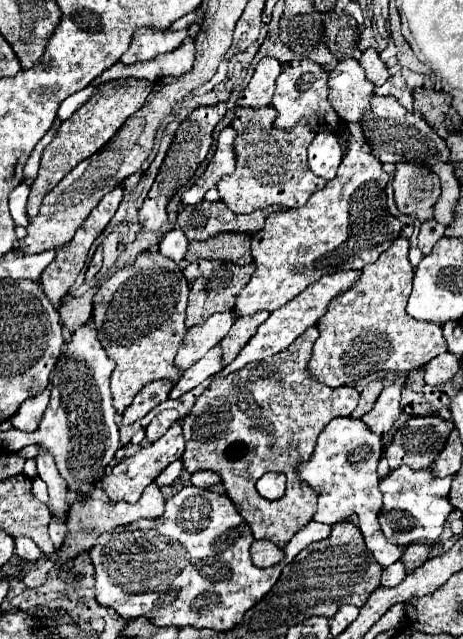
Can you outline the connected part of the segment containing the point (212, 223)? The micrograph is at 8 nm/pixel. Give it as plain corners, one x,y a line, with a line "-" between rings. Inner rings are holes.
199,201
195,205
181,207
177,221
189,241
205,241
221,231
255,235
263,229
267,215
285,209
287,207
267,207
263,211
253,211
249,215
237,215
223,201

